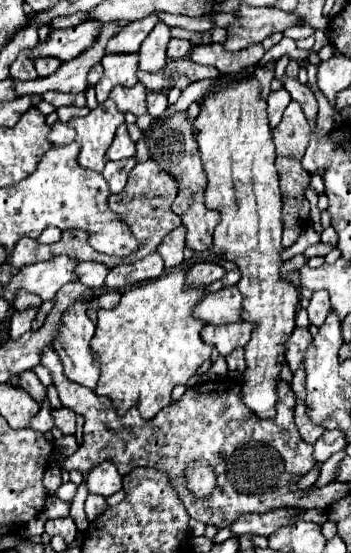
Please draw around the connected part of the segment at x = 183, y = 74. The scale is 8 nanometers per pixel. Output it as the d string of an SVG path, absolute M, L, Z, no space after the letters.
M191 58L187 60L169 60L163 72L139 72L137 78L145 84L149 92L161 92L169 88L179 88L185 90L191 82L203 80L203 78L217 78L219 72L217 68L211 66L199 66Z

